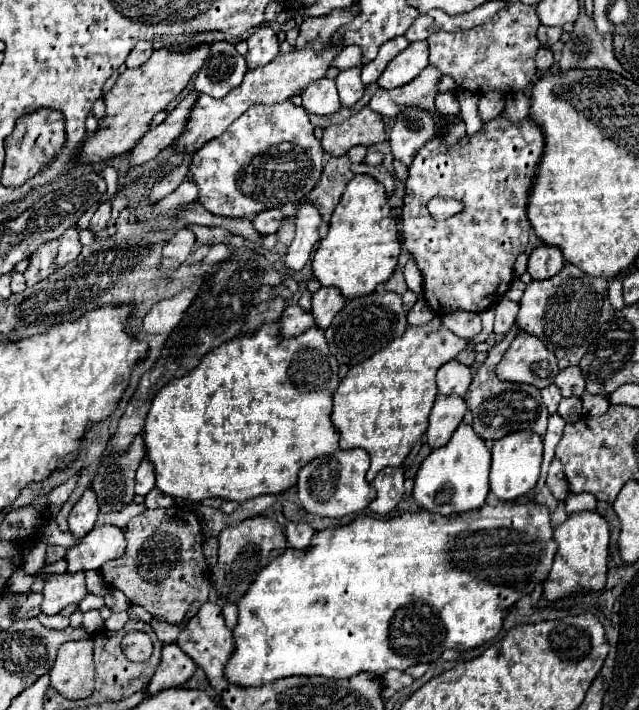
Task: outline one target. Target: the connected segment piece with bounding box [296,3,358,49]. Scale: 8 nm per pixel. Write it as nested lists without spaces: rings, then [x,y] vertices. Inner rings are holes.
[[[358,3],[342,9],[342,11],[330,11],[330,15],[322,15],[322,17],[306,17],[300,25],[300,35],[296,41],[296,47],[302,49],[304,43],[320,39],[320,41],[328,41],[334,31],[338,31],[344,23],[350,23],[350,19],[358,17]]]

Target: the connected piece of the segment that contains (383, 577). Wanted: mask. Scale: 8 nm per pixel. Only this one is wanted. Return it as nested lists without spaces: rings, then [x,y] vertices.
[[[498,503],[484,505],[470,513],[458,513],[442,517],[438,513],[404,513],[394,519],[374,519],[358,517],[350,525],[336,526],[315,532],[308,549],[286,549],[282,555],[274,557],[266,569],[260,571],[258,579],[250,585],[250,591],[238,601],[238,623],[234,633],[234,651],[224,667],[224,677],[228,683],[240,687],[260,687],[290,675],[322,675],[328,679],[350,679],[358,673],[382,675],[390,669],[406,671],[418,663],[436,661],[446,649],[468,651],[490,639],[494,639],[502,627],[502,611],[512,607],[520,597],[530,595],[538,581],[544,581],[550,573],[552,559],[556,553],[556,543],[552,539],[552,525],[548,509],[538,503]]]

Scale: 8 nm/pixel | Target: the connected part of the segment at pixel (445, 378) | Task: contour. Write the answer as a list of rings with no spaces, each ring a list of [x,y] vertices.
[[[448,361],[442,365],[436,373],[436,383],[438,383],[438,393],[440,395],[458,395],[464,397],[472,381],[470,367],[458,363],[458,361]]]

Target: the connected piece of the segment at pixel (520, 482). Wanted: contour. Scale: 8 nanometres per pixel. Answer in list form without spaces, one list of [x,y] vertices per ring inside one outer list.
[[[518,431],[510,433],[492,447],[492,469],[490,469],[490,491],[500,501],[516,501],[518,497],[526,495],[534,489],[542,463],[542,439],[532,431]]]

